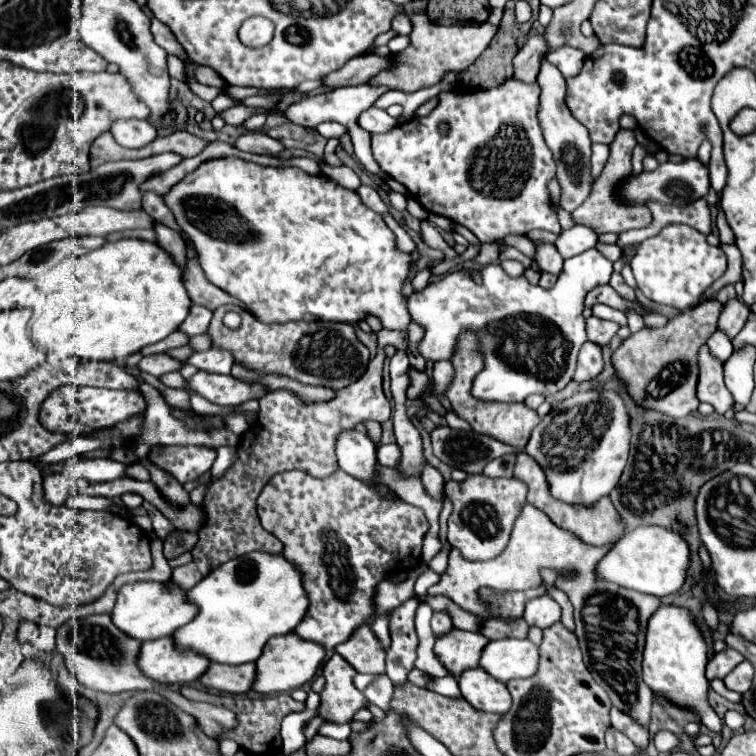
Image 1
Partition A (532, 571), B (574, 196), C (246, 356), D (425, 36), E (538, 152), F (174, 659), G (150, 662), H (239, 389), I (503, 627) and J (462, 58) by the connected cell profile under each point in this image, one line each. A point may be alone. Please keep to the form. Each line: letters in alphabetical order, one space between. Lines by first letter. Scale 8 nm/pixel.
A
B
C
D J
E
F G
H
I

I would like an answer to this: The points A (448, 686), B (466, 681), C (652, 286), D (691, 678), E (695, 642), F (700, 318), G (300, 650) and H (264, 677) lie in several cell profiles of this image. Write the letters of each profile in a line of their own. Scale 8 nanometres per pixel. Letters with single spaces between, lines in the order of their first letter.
A
B
C
D E
F
G H

